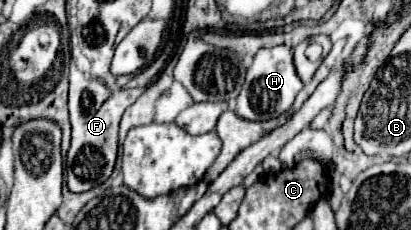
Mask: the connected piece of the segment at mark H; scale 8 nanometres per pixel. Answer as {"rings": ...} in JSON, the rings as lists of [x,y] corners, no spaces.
{"rings":[[[287,46],[263,48],[255,54],[253,64],[247,70],[243,90],[237,96],[235,114],[249,122],[273,120],[291,108],[291,104],[301,88],[303,88],[303,82],[297,78],[297,72],[293,66],[293,50]]]}

